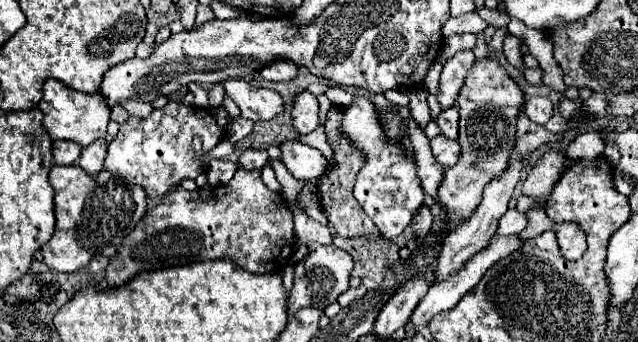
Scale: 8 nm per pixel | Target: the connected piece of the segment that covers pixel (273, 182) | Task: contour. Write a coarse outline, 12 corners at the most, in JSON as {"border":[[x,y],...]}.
{"border":[[272,165],[262,169],[262,181],[282,193],[282,185],[274,175]]}

